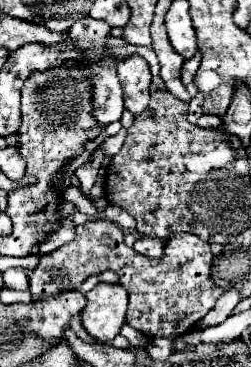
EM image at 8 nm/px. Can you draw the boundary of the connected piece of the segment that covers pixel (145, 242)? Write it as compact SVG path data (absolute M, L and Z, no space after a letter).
M141 237L141 239L135 241L133 249L135 249L137 253L141 253L141 255L147 255L147 257L157 259L157 257L161 257L161 253L163 253L163 241L157 239L157 237Z

